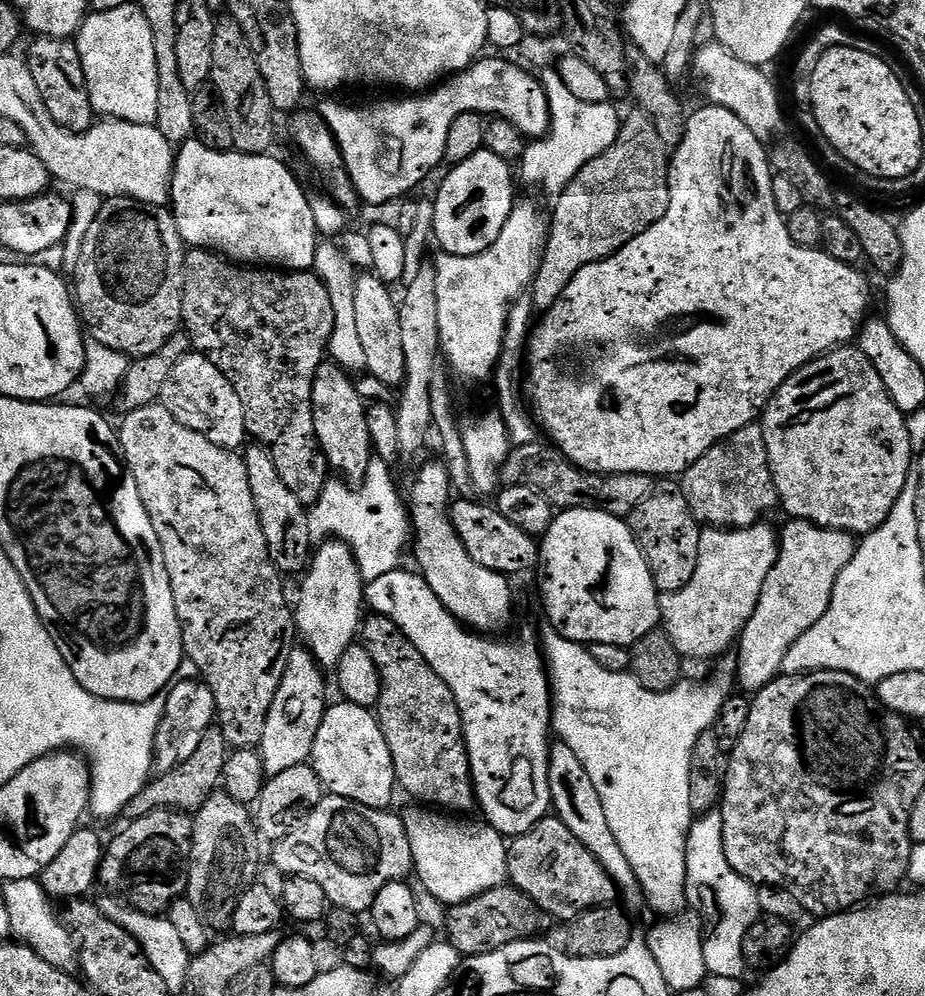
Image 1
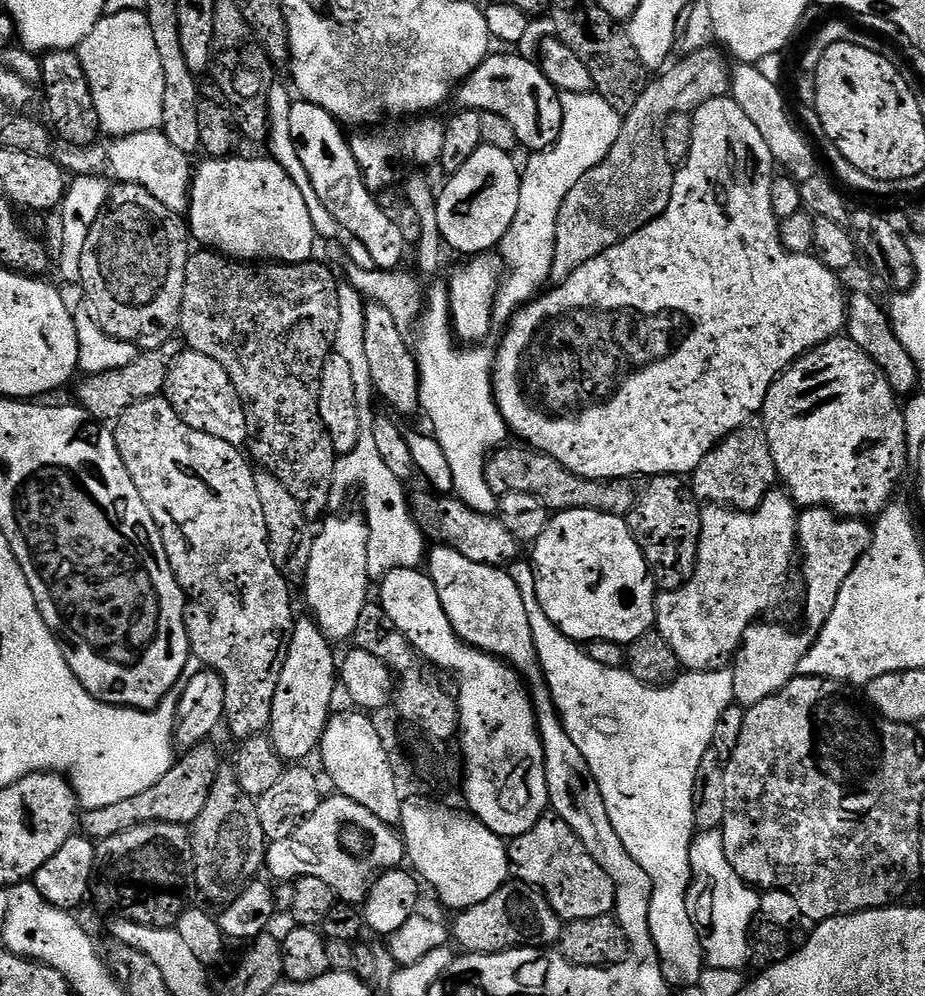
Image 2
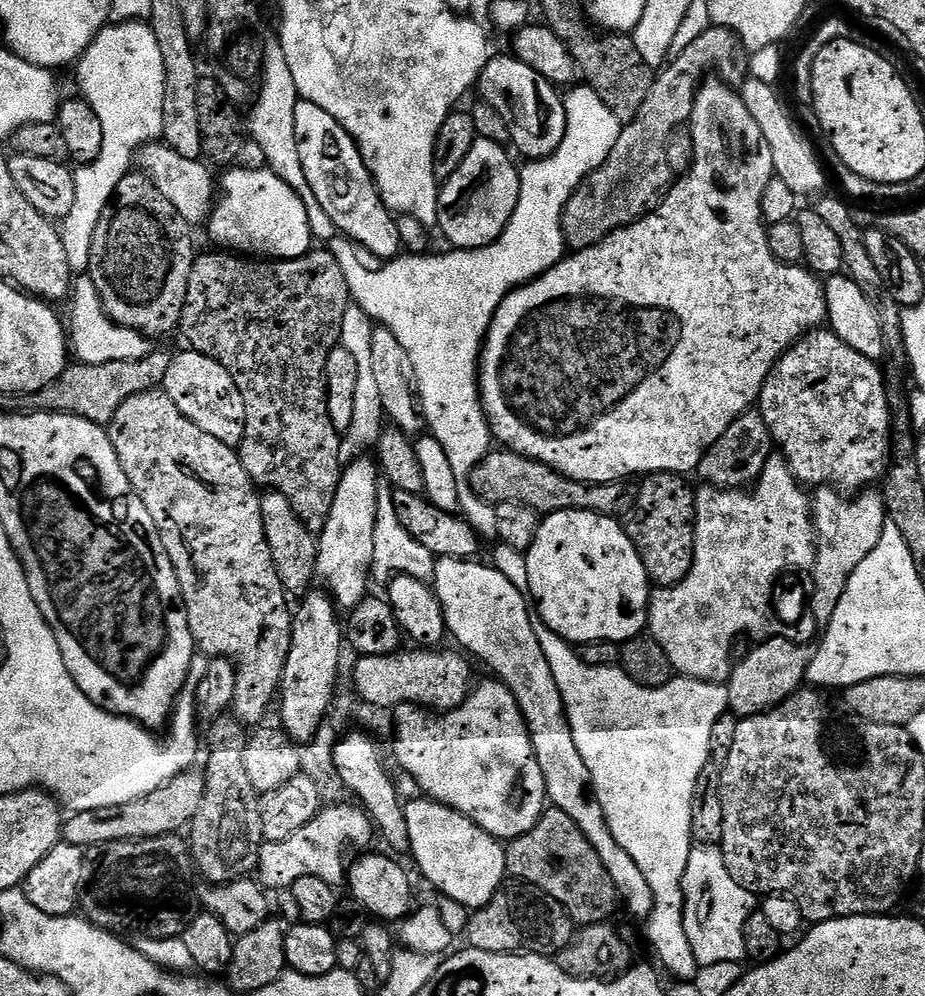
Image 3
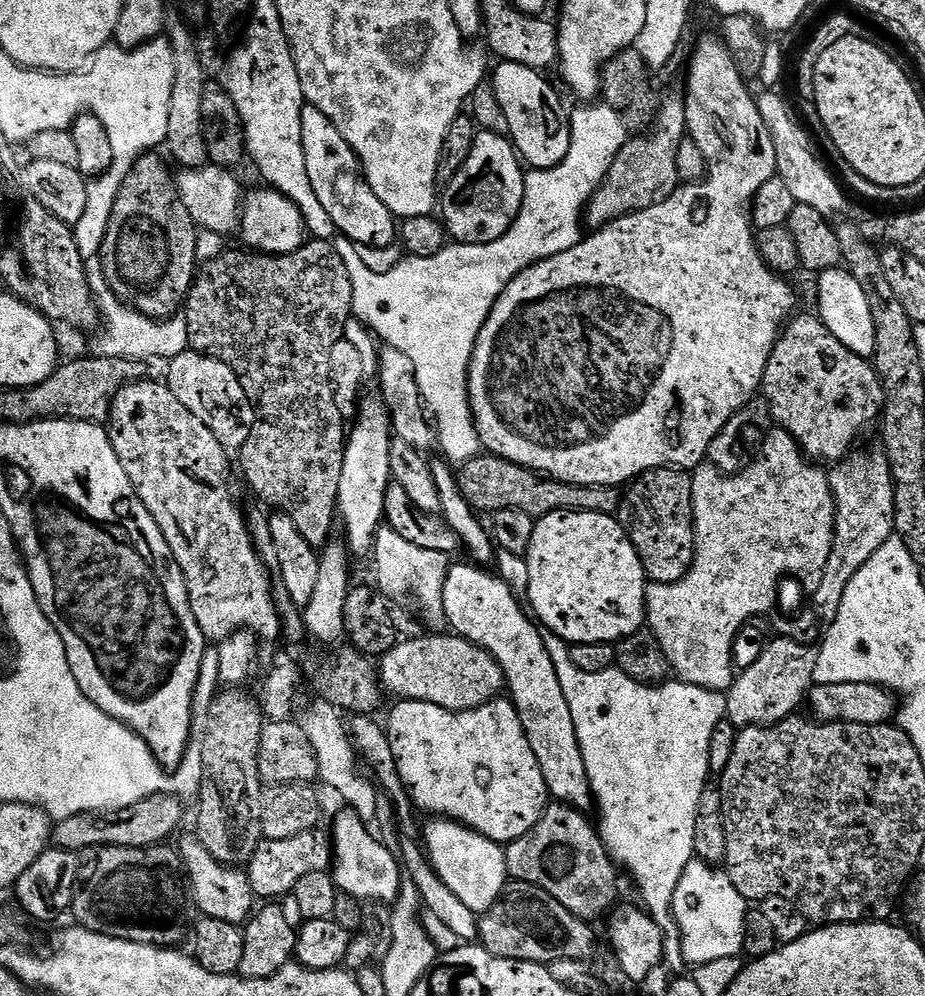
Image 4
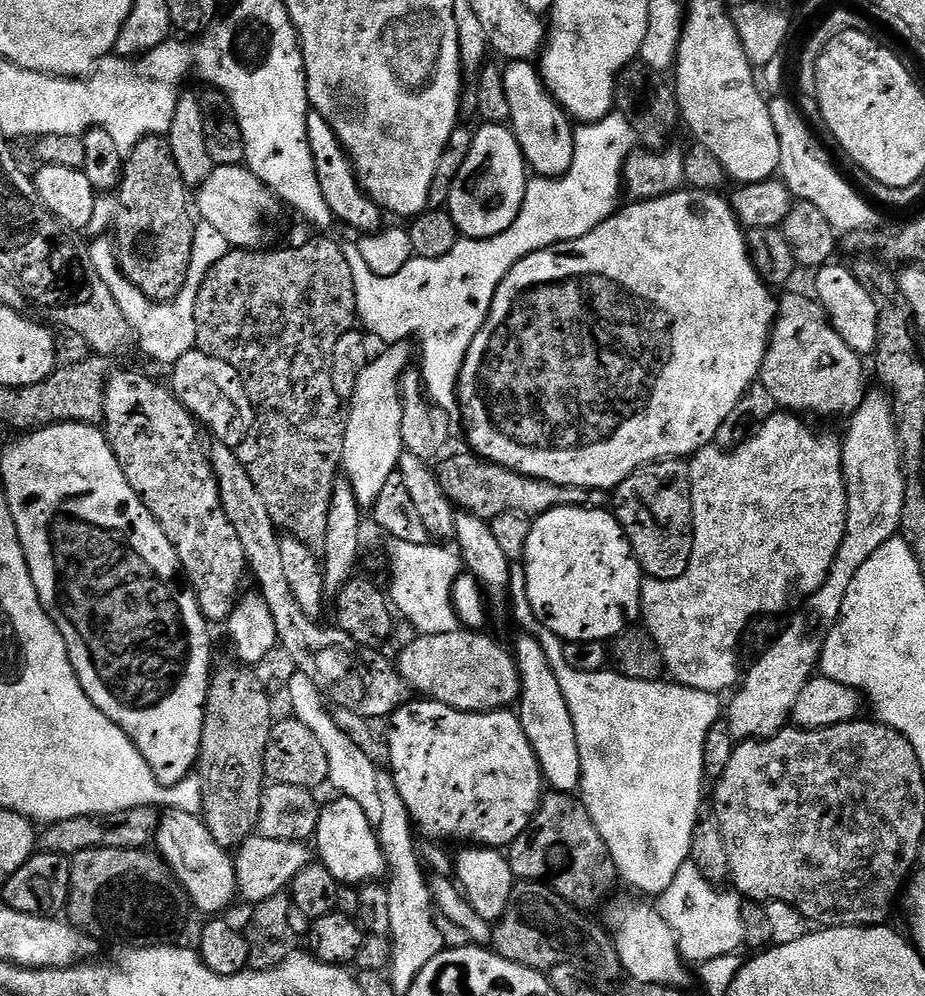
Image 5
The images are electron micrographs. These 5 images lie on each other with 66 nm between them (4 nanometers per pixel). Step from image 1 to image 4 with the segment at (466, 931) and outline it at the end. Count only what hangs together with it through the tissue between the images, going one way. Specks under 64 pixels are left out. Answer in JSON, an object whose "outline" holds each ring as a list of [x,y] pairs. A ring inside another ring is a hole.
{"outline":[[[509,879],[501,896],[480,916],[479,943],[498,958],[547,966],[559,960],[589,959],[597,951],[592,928],[589,921],[570,914],[570,910],[566,910],[558,898],[546,894],[546,890],[530,882]]]}

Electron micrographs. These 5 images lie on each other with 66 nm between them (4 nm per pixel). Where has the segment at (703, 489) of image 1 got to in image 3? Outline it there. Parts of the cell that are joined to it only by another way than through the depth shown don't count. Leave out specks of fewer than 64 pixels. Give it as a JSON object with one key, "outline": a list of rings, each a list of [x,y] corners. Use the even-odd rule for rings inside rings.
{"outline":[[[758,410],[743,412],[738,419],[708,448],[698,469],[705,485],[725,490],[744,490],[760,479],[766,462],[774,455],[774,441]]]}

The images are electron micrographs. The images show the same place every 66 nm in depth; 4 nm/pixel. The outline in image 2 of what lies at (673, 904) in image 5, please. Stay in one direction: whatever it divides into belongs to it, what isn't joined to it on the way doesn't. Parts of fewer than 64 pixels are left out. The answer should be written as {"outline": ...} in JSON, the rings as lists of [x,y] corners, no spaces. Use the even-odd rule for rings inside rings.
{"outline":[[[723,831],[693,835],[690,866],[690,915],[700,936],[705,965],[725,970],[743,969],[748,964],[748,933],[761,911],[761,893],[738,878],[734,866],[730,866],[724,849]]]}

